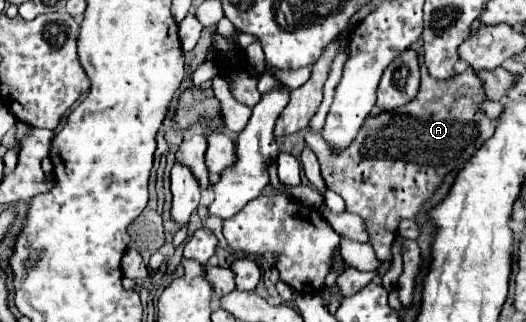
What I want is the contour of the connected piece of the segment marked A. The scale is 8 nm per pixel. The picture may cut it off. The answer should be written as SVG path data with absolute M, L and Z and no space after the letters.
M424 69L418 97L396 113L380 113L376 117L368 117L356 141L348 149L344 149L340 157L328 153L328 145L324 145L320 133L316 131L306 133L306 143L310 145L310 149L314 149L322 165L322 179L326 187L338 193L346 201L346 211L356 213L366 221L370 243L380 261L392 259L390 247L396 239L398 223L402 219L414 219L418 215L420 207L432 197L438 185L442 185L444 177L454 169L454 161L464 163L480 149L480 145L486 139L494 135L496 125L480 109L482 101L486 101L484 87L480 77L472 69L466 69L462 75L452 77L452 81L432 81L432 77L428 77L428 71Z

